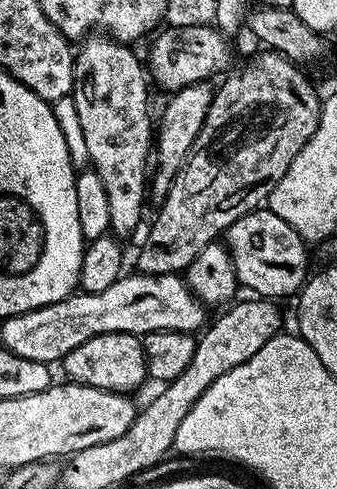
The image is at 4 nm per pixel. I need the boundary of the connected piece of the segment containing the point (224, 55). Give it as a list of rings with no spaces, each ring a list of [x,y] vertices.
[[[162,26],[152,36],[152,39],[154,39],[153,44],[149,47],[149,59],[147,55],[147,71],[151,76],[152,82],[156,86],[158,83],[165,90],[165,93],[178,91],[192,83],[202,83],[210,80],[213,77],[211,75],[215,74],[216,71],[225,73],[230,70],[231,64],[234,62],[234,60],[232,61],[233,55],[229,52],[230,40],[222,35],[216,26],[208,26]]]

